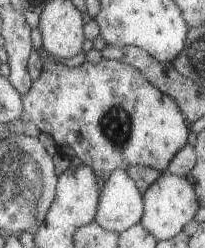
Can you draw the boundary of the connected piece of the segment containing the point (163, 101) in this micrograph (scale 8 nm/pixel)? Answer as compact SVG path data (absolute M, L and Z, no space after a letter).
M47 58L42 62L40 75L33 79L30 89L21 97L23 112L19 119L33 122L40 132L56 140L57 152L62 157L72 159L77 156L105 182L115 169L128 166L151 167L163 173L188 143L189 128L176 100L163 94L139 69L111 58L103 58L98 63L86 60L73 68L56 63Z

